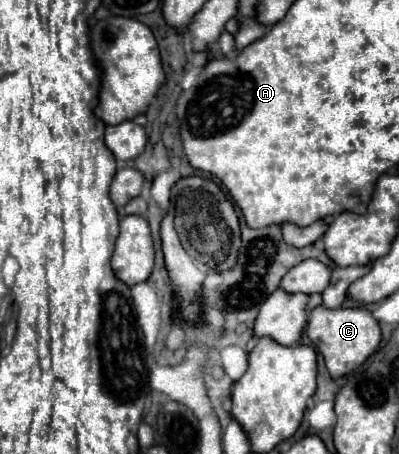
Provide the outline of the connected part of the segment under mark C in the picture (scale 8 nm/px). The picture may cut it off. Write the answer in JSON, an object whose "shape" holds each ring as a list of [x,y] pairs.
{"shape":[[[316,306],[310,312],[310,318],[308,318],[308,338],[322,352],[330,376],[338,378],[338,376],[344,376],[344,374],[352,372],[372,352],[378,350],[382,332],[380,332],[378,320],[366,308],[354,306],[354,308],[336,308],[336,310],[330,310],[330,308],[324,308],[324,306]]]}

